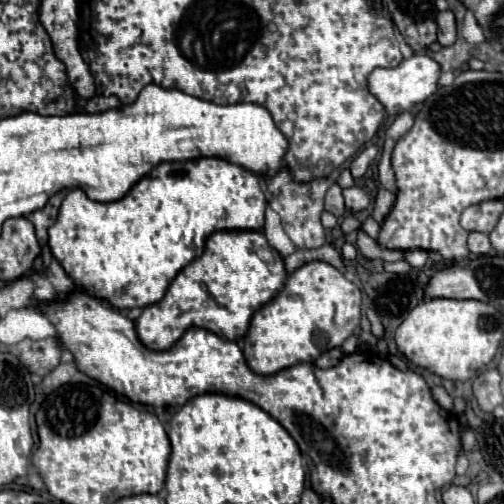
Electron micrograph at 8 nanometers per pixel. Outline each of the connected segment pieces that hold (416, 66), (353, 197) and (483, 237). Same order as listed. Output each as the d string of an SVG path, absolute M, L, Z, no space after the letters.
M412 55L392 69L374 69L368 77L370 91L380 99L386 109L412 109L414 105L426 101L436 89L440 79L440 65L428 55Z
M358 185L344 189L342 195L344 195L344 201L346 201L346 209L348 209L350 213L358 213L358 211L366 209L368 203L370 203L366 191L364 191L362 187L358 187Z
M472 231L468 235L468 249L470 253L474 255L486 255L492 251L492 245L490 245L490 239L486 233L478 233L478 231Z

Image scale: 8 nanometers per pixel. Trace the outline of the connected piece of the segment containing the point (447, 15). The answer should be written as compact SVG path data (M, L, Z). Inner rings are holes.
M440 11L438 13L438 43L440 45L452 45L456 41L456 19L452 11Z

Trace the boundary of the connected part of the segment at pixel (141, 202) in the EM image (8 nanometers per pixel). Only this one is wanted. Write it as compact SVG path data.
M200 157L192 161L168 161L154 167L154 173L144 175L118 201L98 203L86 197L82 189L72 189L58 211L56 223L48 229L48 245L54 257L64 267L66 275L90 295L106 299L116 309L148 307L158 303L170 281L194 261L194 253L204 249L208 235L222 229L256 229L264 227L266 197L260 189L260 179L226 159Z

